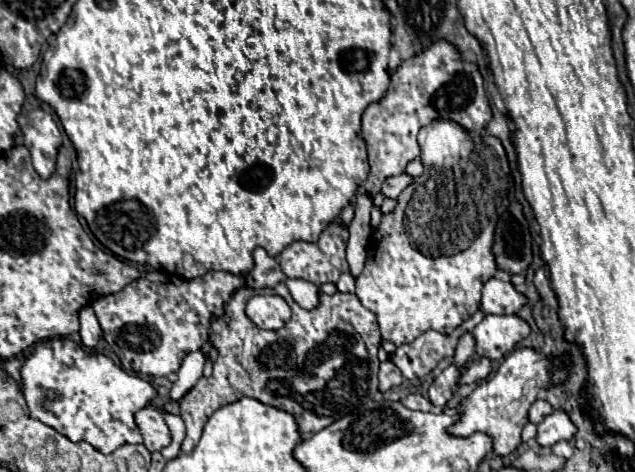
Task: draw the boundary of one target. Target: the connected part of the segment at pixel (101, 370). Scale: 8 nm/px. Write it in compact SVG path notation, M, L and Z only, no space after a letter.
M67 338L43 340L35 346L33 354L21 366L21 392L29 406L31 418L51 426L71 442L87 442L103 454L111 454L125 444L143 444L143 436L135 424L135 414L157 396L157 390L147 380L127 374L103 354L85 352L79 344Z

